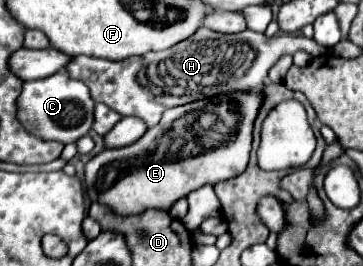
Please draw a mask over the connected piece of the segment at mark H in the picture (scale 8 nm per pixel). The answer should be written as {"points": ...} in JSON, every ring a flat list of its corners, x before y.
{"points":[[199,27,195,35,167,51,149,51,143,57,131,57,123,61,77,55,69,59,63,71,67,71,71,79,87,83,91,99,95,99,95,103,103,103,113,111,119,111,121,117,139,115,139,119,143,119,147,127,153,127,169,107,209,99,221,93,247,93,259,89,265,83,269,69,283,55,295,55,297,51,319,57,327,53,327,47,321,47,319,43,315,43,315,39,307,39,303,35,265,37,263,33,255,33,249,29,235,35,223,35,207,27]]}

